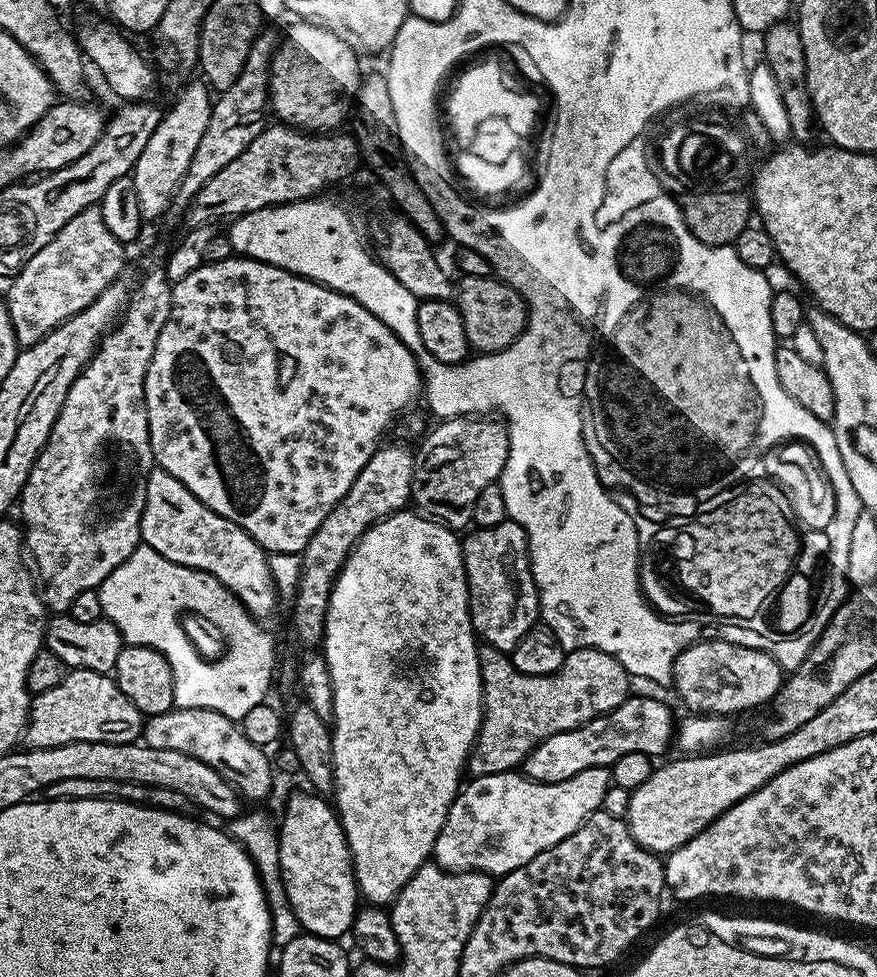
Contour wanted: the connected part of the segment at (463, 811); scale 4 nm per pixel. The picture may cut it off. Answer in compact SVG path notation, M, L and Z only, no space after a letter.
M608 768L582 770L582 774L574 774L574 778L566 778L553 784L539 784L516 770L469 779L456 793L446 814L446 822L436 839L435 863L446 872L484 872L493 878L505 876L507 872L518 870L518 866L526 866L526 862L542 854L542 850L574 834L574 830L582 826L582 822L591 812L601 811L609 786Z

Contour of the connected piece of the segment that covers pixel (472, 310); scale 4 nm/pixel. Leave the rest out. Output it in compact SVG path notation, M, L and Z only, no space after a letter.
M460 276L454 288L454 303L462 314L462 326L466 326L469 349L480 354L509 348L528 324L528 306L520 293L492 276Z

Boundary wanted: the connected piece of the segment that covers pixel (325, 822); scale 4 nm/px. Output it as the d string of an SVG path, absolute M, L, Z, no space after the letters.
M308 792L292 793L280 817L280 875L301 929L309 935L337 941L352 929L360 904L359 888L344 828L333 805L325 797Z

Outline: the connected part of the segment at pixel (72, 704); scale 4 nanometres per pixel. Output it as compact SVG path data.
M74 668L64 675L58 686L31 697L28 727L24 729L22 740L28 748L49 748L66 746L70 742L135 744L141 736L140 711L126 694L122 694L115 679L107 672Z

